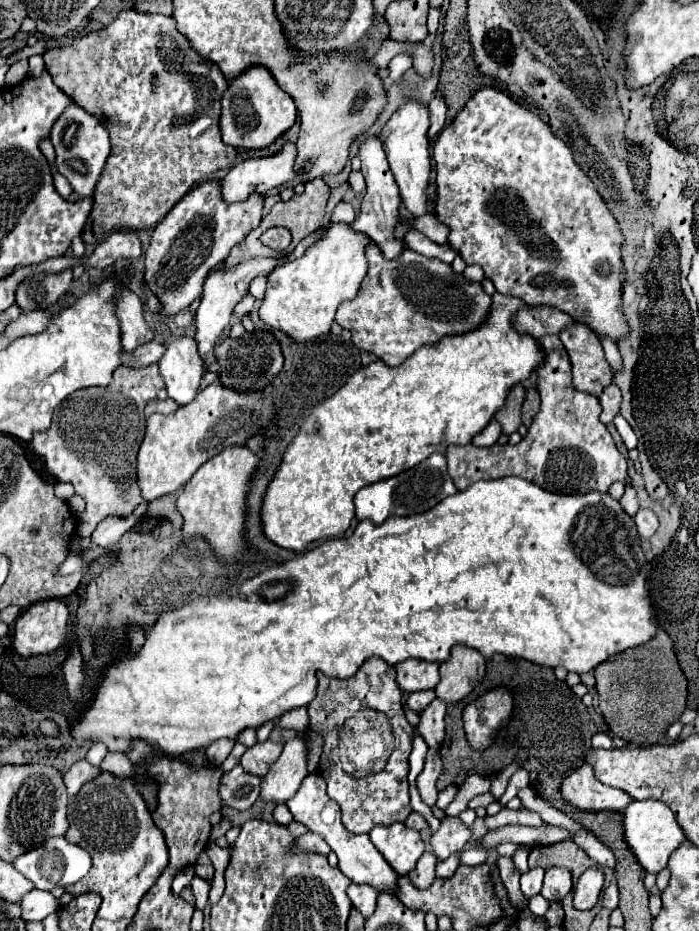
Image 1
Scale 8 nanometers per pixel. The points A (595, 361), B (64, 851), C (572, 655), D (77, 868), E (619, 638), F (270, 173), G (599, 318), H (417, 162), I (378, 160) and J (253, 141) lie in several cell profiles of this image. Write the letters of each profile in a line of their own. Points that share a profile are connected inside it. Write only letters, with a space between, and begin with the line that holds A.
A
B D
C E
F
G
H
I
J

